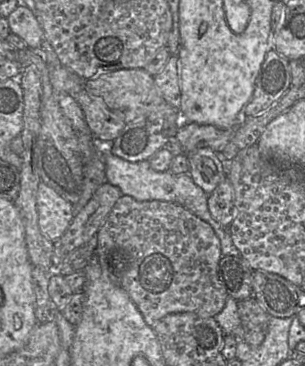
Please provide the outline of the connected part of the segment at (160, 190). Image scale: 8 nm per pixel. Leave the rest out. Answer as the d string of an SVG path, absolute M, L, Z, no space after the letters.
M98 138L94 139L93 154L89 159L85 160L83 167L83 190L79 202L74 205L74 216L87 204L97 188L107 181L118 187L123 195L129 195L137 201L160 200L174 202L185 207L212 226L220 240L223 256L242 256L232 241L229 228L220 225L211 215L208 207L209 194L193 181L189 173L174 174L170 170L155 171L151 167L149 160L129 162L113 154L111 144L113 142L103 142Z

